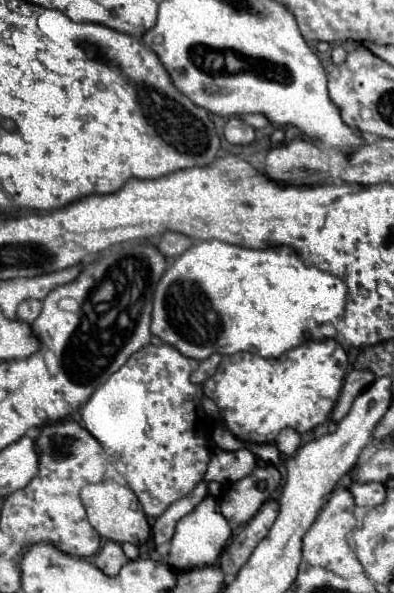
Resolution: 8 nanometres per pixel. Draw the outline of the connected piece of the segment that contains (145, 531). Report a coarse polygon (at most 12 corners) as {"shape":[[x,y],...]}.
{"shape":[[105,477],[81,489],[93,529],[145,545],[149,521],[137,495]]}

